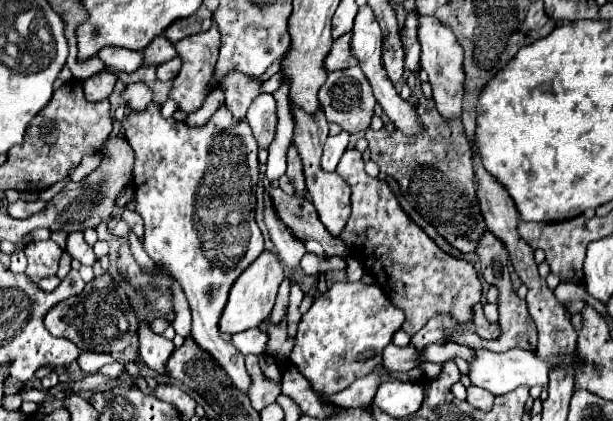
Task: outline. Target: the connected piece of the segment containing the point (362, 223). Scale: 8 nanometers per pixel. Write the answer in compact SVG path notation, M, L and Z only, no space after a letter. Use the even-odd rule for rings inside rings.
M345 150L339 162L339 176L343 176L353 192L353 212L341 238L353 248L353 256L361 260L365 270L375 276L389 300L405 312L403 330L413 336L439 312L451 312L461 324L471 320L471 308L481 300L481 282L473 264L439 250L437 244L407 218L387 182L365 174L359 150Z

